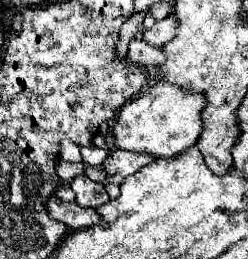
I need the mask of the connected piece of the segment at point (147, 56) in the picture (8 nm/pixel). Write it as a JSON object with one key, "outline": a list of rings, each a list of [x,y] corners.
{"outline":[[[133,39],[129,43],[127,57],[131,65],[143,65],[143,67],[155,67],[155,65],[161,65],[161,61],[165,61],[165,57],[161,57],[161,49],[153,49],[151,45],[147,47],[141,39]]]}

